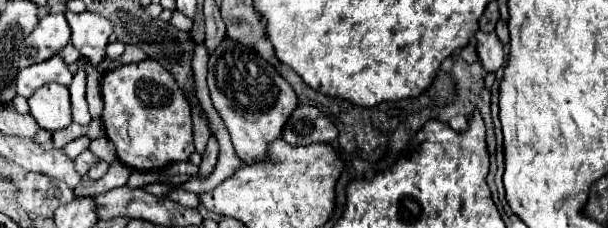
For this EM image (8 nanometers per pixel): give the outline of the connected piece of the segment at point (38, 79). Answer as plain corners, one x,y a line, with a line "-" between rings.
55,55
43,63
35,63
27,69
21,69
17,75
17,93
23,97
31,97
39,87
47,85
47,83
61,83
61,85
69,85
73,79
73,75
69,73
65,61
61,59
61,55

